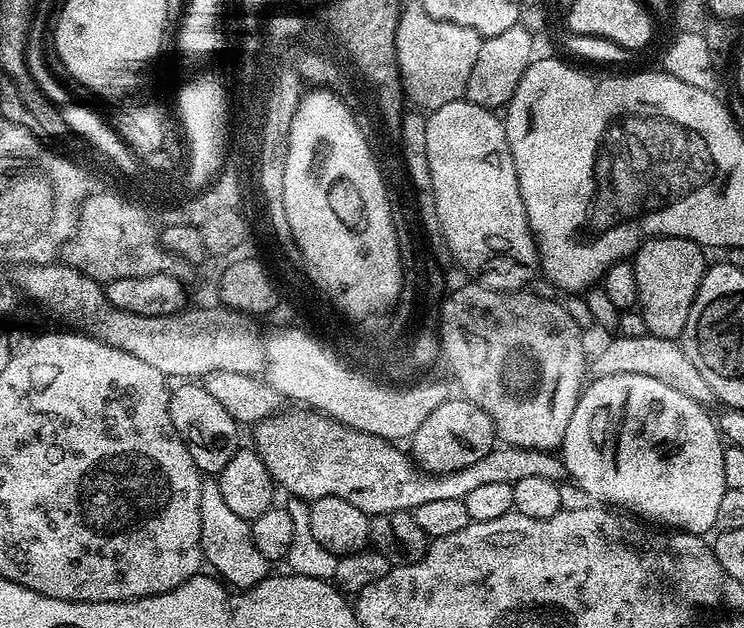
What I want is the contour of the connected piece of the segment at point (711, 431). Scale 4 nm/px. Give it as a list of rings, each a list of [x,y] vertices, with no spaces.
[[[623,372],[597,376],[591,382],[592,385],[589,383],[581,391],[570,426],[566,426],[562,445],[565,473],[579,488],[586,490],[593,501],[619,506],[645,521],[657,520],[660,523],[657,525],[672,530],[711,533],[726,488],[726,473],[722,470],[725,450],[722,433],[717,421],[708,417],[709,409],[694,402],[694,398],[686,398],[686,394],[678,394],[678,390],[658,382],[658,378],[646,378],[646,374]]]

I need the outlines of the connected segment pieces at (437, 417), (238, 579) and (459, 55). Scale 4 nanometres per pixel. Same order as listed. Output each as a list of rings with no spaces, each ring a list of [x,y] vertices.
[[[449,398],[418,426],[418,430],[410,438],[410,456],[425,472],[456,472],[459,468],[470,466],[470,462],[478,462],[478,458],[486,458],[490,450],[497,447],[496,427],[486,414],[474,402],[463,398]]]
[[[201,479],[200,517],[202,518],[202,542],[200,543],[200,550],[203,559],[206,561],[207,567],[209,564],[213,568],[213,570],[211,569],[213,573],[221,572],[224,575],[222,580],[225,585],[231,586],[236,590],[247,590],[253,588],[256,584],[260,584],[269,576],[270,562],[260,553],[258,546],[254,546],[251,523],[242,518],[238,518],[238,514],[234,514],[234,510],[230,510],[230,506],[226,506],[226,498],[222,498],[219,479]]]
[[[418,2],[405,3],[396,31],[396,57],[405,97],[409,101],[412,99],[416,103],[413,105],[420,110],[441,108],[446,102],[461,99],[466,82],[470,82],[470,70],[474,70],[474,62],[478,59],[481,39],[466,26],[430,18]]]

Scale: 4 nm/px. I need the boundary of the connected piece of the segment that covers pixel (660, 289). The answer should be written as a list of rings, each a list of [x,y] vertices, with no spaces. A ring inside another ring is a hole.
[[[654,236],[645,239],[636,249],[634,263],[638,278],[638,311],[645,319],[649,333],[679,341],[704,277],[706,256],[701,245],[686,236]]]

